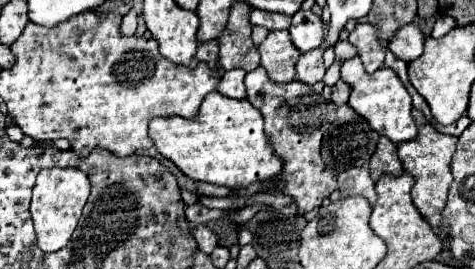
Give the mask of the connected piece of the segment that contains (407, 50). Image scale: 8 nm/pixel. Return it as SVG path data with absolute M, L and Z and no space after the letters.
M409 23L395 31L395 37L389 39L387 47L395 57L409 63L423 53L423 41L425 41L425 35L421 33L421 29L413 23Z

